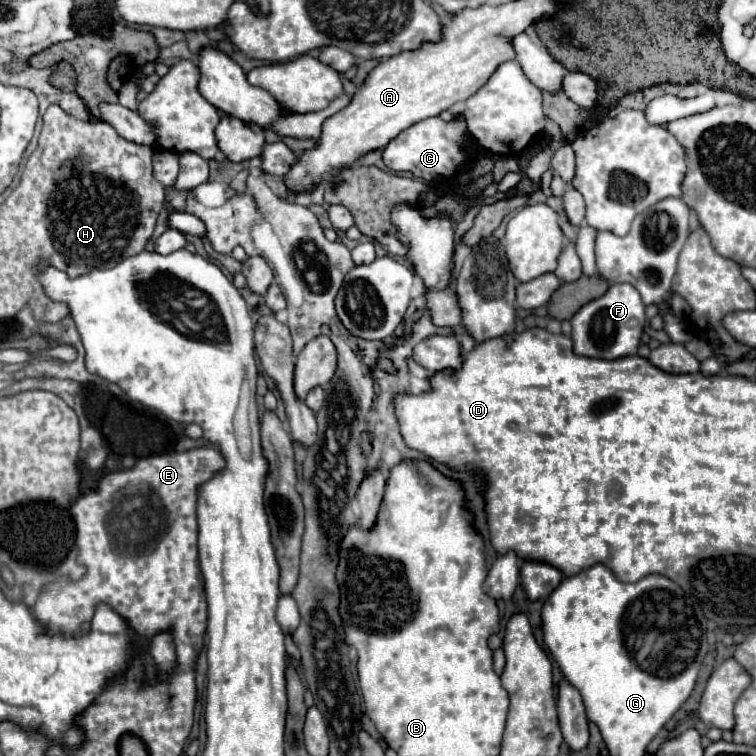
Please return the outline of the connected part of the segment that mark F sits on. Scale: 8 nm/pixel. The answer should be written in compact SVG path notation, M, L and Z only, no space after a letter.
M611 285L607 293L599 299L593 299L589 305L581 307L573 319L573 349L577 355L599 357L599 359L619 359L625 355L635 355L641 335L645 331L647 315L641 295L633 285Z

